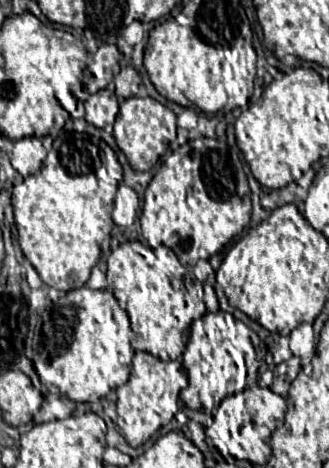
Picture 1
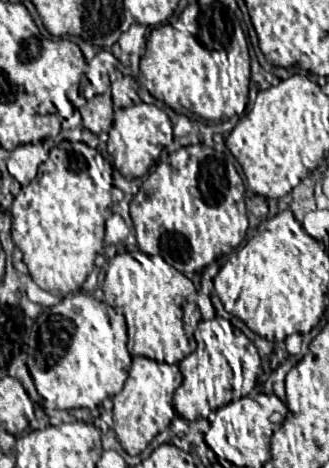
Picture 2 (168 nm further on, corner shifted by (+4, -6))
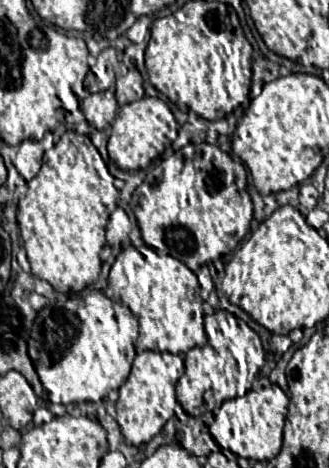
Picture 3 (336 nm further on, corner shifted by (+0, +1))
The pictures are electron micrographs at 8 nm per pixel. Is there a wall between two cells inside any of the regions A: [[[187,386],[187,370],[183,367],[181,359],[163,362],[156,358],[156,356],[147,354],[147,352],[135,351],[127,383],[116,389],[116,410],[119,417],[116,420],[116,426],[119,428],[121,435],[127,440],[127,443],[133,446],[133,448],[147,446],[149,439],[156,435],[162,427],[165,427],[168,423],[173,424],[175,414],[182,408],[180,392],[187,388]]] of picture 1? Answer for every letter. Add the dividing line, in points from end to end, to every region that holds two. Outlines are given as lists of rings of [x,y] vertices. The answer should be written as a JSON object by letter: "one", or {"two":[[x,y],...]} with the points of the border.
{"A":"one"}

